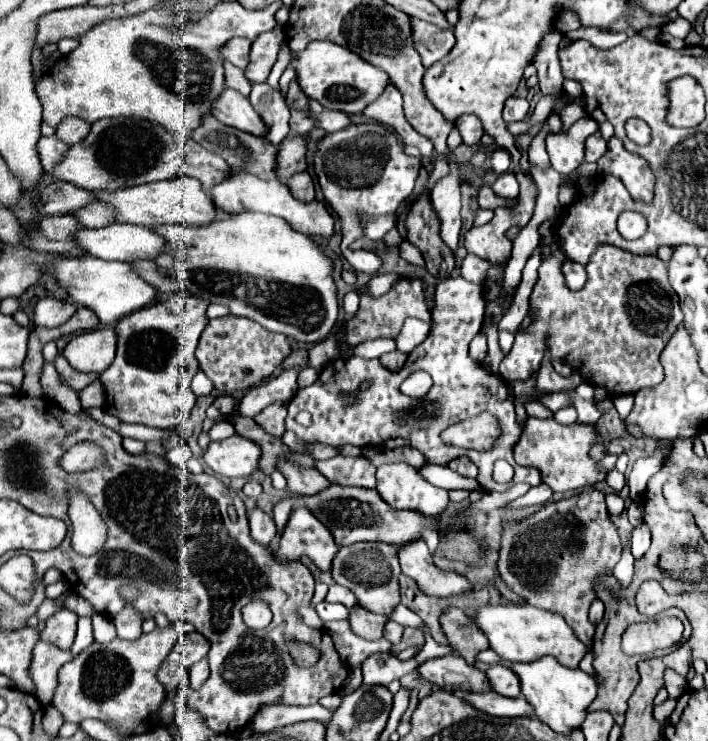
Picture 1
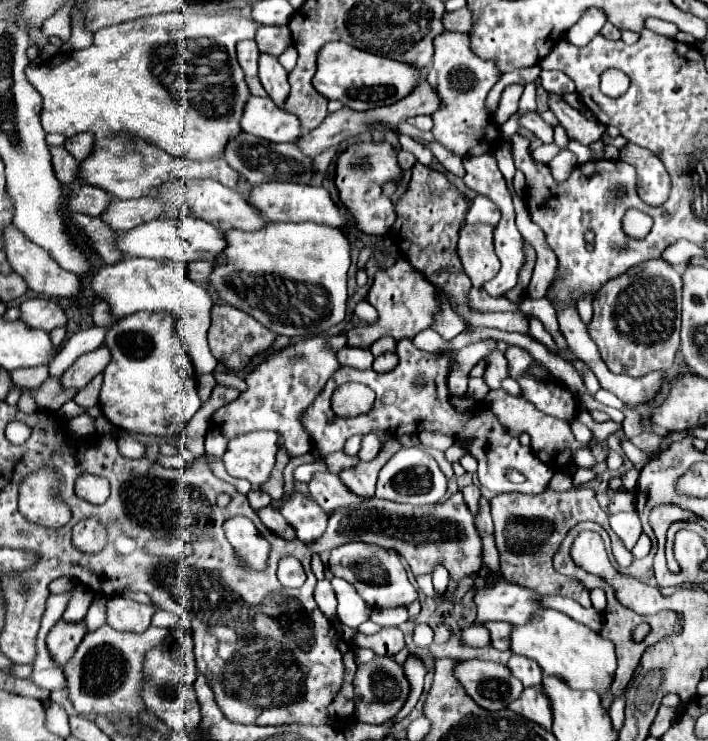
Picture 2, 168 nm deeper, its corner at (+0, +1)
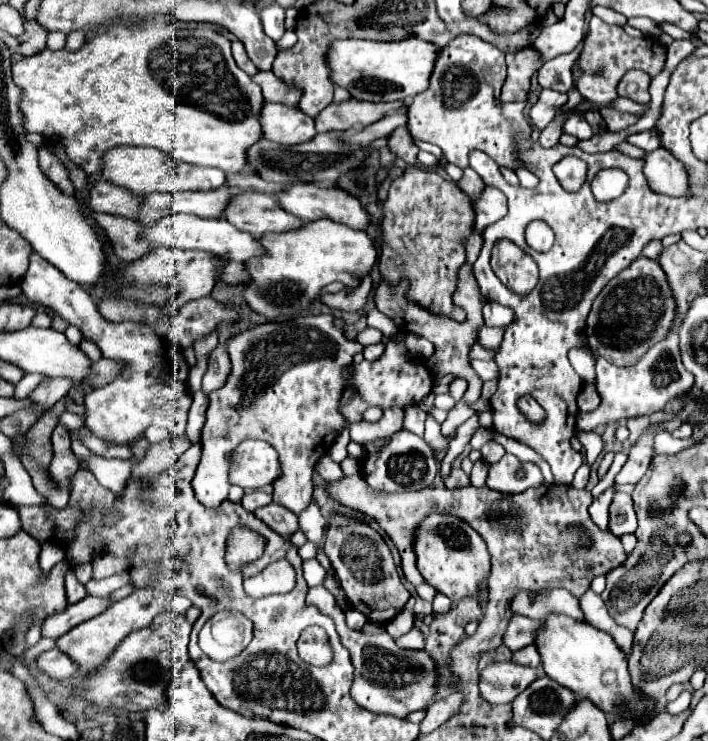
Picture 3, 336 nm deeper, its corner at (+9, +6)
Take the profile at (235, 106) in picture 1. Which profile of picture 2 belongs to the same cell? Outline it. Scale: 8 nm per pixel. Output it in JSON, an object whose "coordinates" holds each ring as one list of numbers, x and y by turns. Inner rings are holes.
{"coordinates":[[269,97,247,99,239,125,245,133,269,139,273,143,289,143,301,135,297,117,275,107]]}

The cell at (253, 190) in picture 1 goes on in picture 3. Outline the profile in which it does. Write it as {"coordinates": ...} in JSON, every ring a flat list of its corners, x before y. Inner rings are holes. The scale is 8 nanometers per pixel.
{"coordinates":[[294,184,280,198,280,206,284,206,284,210,288,210,290,214,298,214,298,218,304,218,306,222,314,222,314,220,320,220,320,218,330,218,334,222,344,222,346,226,352,226,356,230,366,230,372,222,370,214,360,204,360,200,356,196,348,194,346,190,338,188,338,186,324,188,324,186,316,186,316,184]]}

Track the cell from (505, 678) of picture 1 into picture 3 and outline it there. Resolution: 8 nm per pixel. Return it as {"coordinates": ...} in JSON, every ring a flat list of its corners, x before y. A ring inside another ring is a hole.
{"coordinates":[[530,644,518,652,512,654,512,662,516,664,524,664,524,666,532,666,532,668,538,668,540,666,540,652,538,652,538,646,536,644]]}

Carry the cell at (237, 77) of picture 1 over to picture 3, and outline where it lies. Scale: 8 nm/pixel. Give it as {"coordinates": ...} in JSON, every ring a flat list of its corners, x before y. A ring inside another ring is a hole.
{"coordinates":[[258,72,256,76,252,76,252,80,256,80,262,86,266,102,280,102,286,106,296,106,302,96,300,88,296,90,296,86,290,86,282,78,276,78,274,72]]}

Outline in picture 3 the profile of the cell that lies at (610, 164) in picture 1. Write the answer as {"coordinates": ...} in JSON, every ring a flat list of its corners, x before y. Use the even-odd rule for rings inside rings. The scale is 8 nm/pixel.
{"coordinates":[[658,148,646,154,644,174,652,186,652,190,668,196,688,194,688,170,684,164,674,158,668,150]]}

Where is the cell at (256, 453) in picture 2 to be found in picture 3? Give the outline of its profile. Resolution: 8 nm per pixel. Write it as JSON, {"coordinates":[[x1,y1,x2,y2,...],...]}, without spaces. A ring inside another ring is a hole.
{"coordinates":[[262,440,242,442,230,458,230,482,244,490,258,490,280,478,278,452]]}

